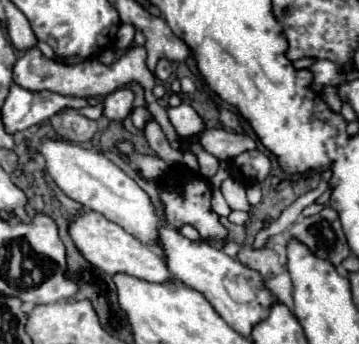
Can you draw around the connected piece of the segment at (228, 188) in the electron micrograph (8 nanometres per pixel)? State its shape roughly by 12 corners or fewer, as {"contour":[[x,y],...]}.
{"contour":[[236,178],[220,190],[232,210],[248,210],[246,188]]}

